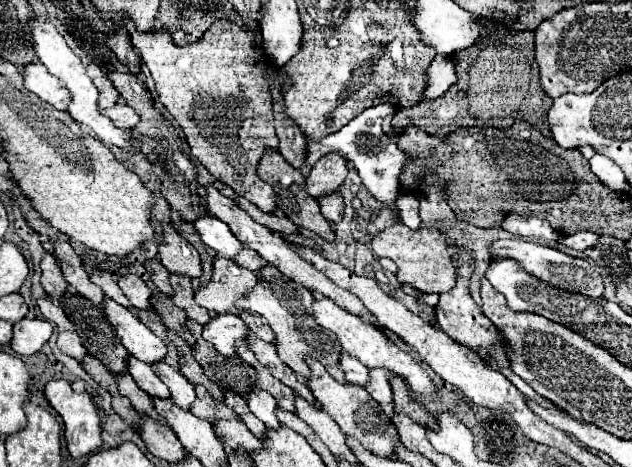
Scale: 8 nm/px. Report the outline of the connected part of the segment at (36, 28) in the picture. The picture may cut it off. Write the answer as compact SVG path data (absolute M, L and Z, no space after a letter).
M36 16L30 18L28 22L30 26L30 36L32 36L32 48L34 54L38 56L38 60L48 68L48 72L52 76L56 76L60 80L60 84L70 92L72 100L68 104L68 114L82 126L90 126L96 136L104 142L104 144L114 144L118 148L124 148L126 152L136 148L136 140L124 138L124 130L122 128L114 128L114 124L110 124L110 120L106 120L106 116L102 116L100 108L98 108L98 88L92 84L92 80L86 76L86 68L82 66L80 58L74 56L74 52L68 48L66 40L62 38L62 34L58 34L58 30L50 24L50 22L40 22Z

